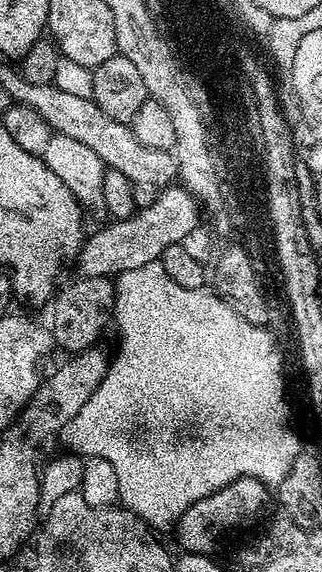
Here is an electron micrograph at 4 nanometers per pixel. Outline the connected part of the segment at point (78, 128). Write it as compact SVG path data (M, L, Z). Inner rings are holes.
M53 84L50 90L29 90L29 106L39 112L43 120L47 120L50 131L85 144L99 156L99 160L108 169L123 172L123 176L127 176L127 180L133 183L134 187L164 188L170 185L171 179L178 171L178 163L170 151L147 148L147 144L143 144L134 134L132 125L111 120L107 112L94 104L92 97L73 96Z

